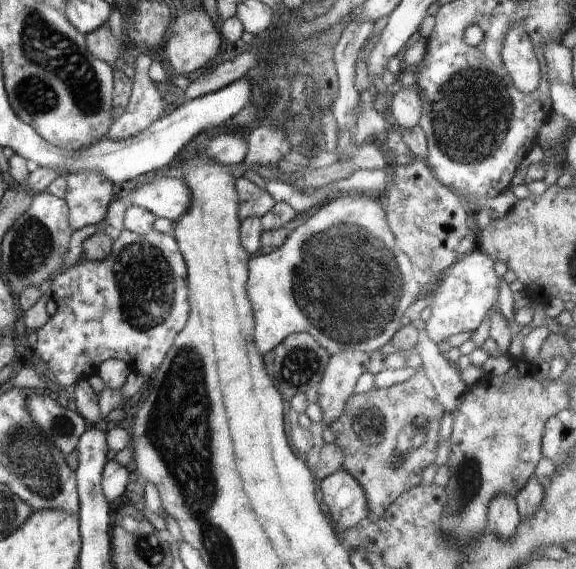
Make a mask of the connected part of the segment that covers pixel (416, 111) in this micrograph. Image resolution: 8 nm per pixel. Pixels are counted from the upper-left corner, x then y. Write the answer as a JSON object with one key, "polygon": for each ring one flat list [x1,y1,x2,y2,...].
{"polygon":[[416,85,402,87,391,100,387,117,390,123,399,126,402,131,418,125,421,118,421,97]]}

